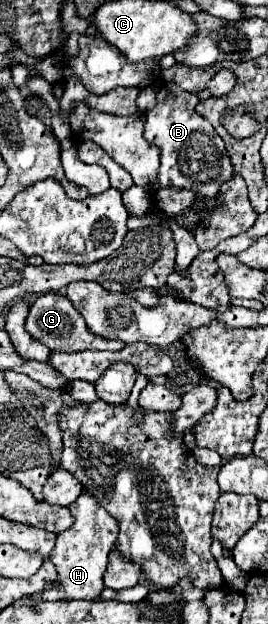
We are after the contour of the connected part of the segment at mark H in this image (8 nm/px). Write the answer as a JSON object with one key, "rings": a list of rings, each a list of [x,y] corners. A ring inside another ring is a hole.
{"rings":[[[81,494],[71,506],[69,506],[71,516],[75,518],[73,526],[67,528],[65,532],[57,534],[57,542],[53,548],[53,564],[57,568],[57,582],[51,582],[45,586],[45,590],[41,590],[39,594],[31,594],[25,598],[31,598],[33,602],[43,602],[43,600],[95,600],[103,586],[103,572],[107,566],[107,554],[113,550],[113,542],[117,540],[117,520],[113,520],[103,506],[97,506],[97,500],[91,494]]]}

